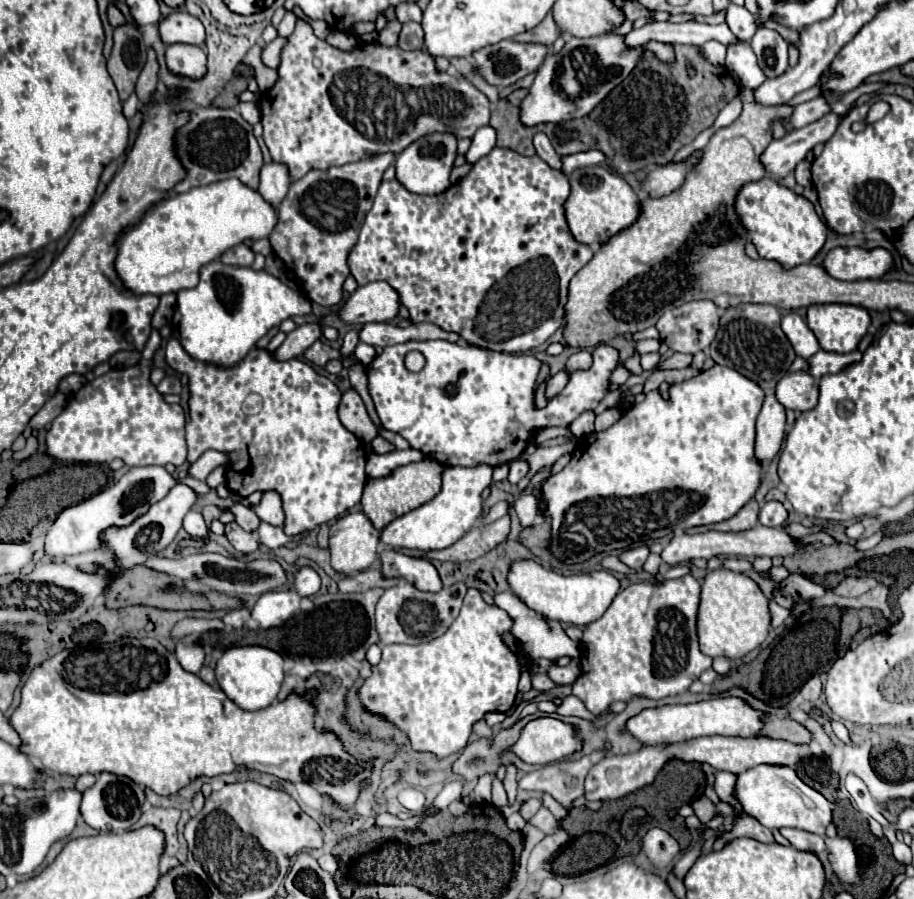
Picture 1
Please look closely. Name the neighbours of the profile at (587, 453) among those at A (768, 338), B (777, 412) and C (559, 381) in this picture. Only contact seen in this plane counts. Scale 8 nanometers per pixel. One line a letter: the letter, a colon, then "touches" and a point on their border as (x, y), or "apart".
A: touches (742, 375)
B: touches (755, 433)
C: apart

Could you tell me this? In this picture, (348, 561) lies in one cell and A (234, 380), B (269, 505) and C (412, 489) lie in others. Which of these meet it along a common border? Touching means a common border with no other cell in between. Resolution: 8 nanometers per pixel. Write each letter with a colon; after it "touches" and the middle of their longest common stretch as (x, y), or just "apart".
A: touches (340, 516)
B: apart
C: touches (370, 521)

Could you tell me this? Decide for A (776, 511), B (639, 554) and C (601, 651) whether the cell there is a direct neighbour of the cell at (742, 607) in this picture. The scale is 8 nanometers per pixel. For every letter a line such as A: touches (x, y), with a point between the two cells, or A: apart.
A: apart
B: apart
C: touches (695, 626)

